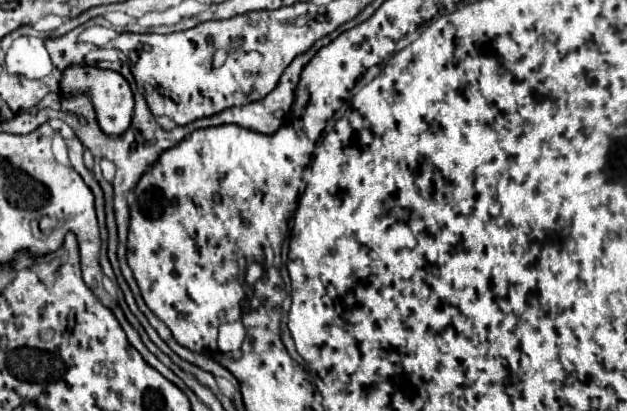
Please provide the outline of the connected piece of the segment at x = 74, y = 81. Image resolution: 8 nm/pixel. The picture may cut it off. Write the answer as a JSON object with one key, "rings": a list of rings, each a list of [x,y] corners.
{"rings":[[[68,67],[64,71],[62,83],[60,83],[62,93],[86,93],[90,95],[94,109],[96,109],[96,117],[98,117],[98,125],[106,135],[122,135],[131,125],[132,115],[134,111],[134,96],[128,81],[116,73],[116,71],[104,71],[104,69],[96,69],[96,67]]]}

